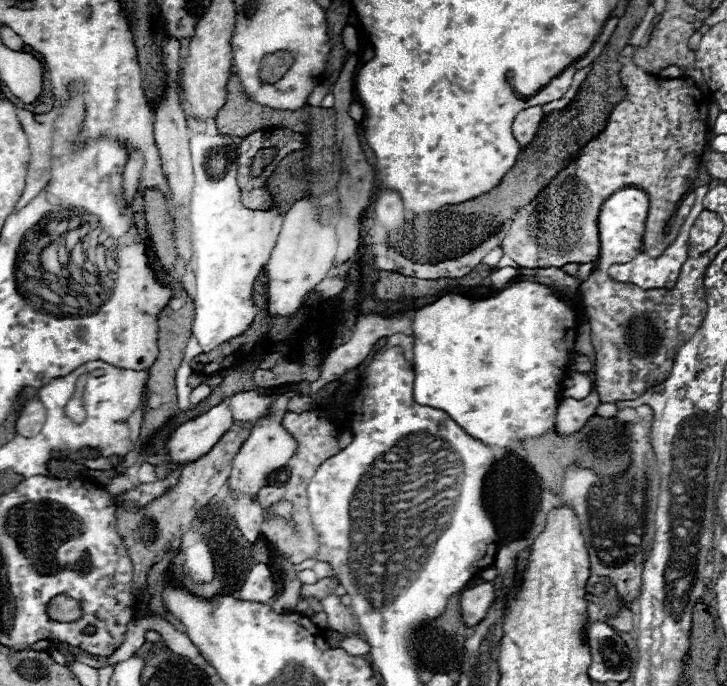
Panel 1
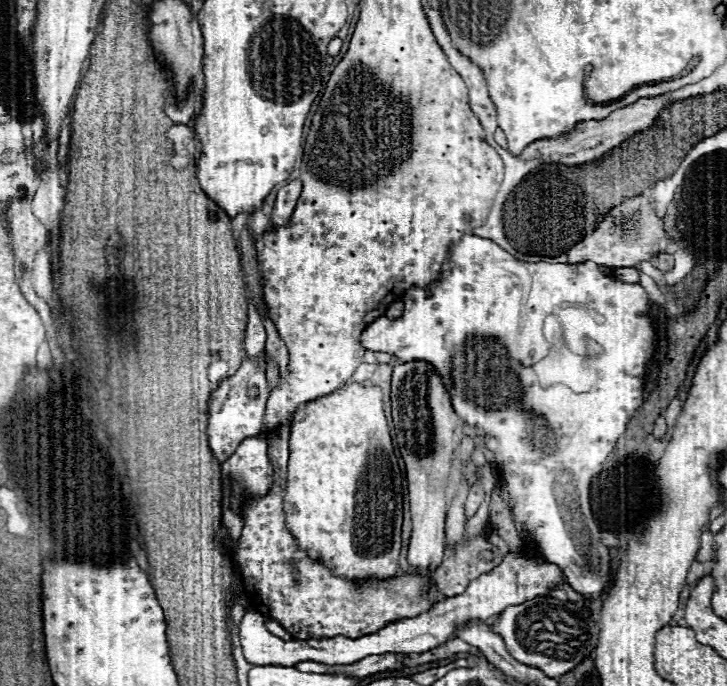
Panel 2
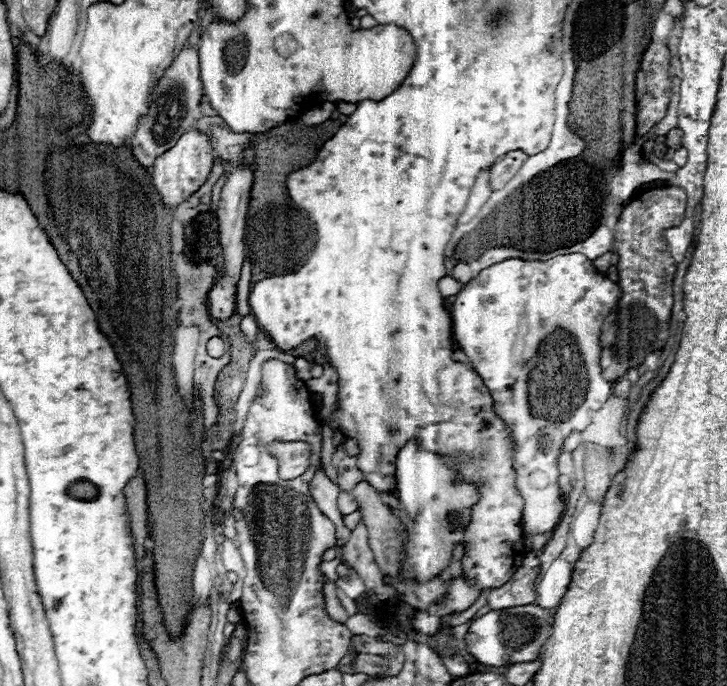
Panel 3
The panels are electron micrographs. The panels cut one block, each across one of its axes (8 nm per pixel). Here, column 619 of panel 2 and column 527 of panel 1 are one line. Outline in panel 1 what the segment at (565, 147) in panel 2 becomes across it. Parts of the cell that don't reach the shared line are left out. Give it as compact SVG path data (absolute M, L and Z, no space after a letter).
M532 106L528 110L522 110L516 118L514 118L514 124L512 124L512 134L514 138L518 140L518 144L524 148L532 142L540 122L542 122L544 114L542 114L542 108L540 106Z

